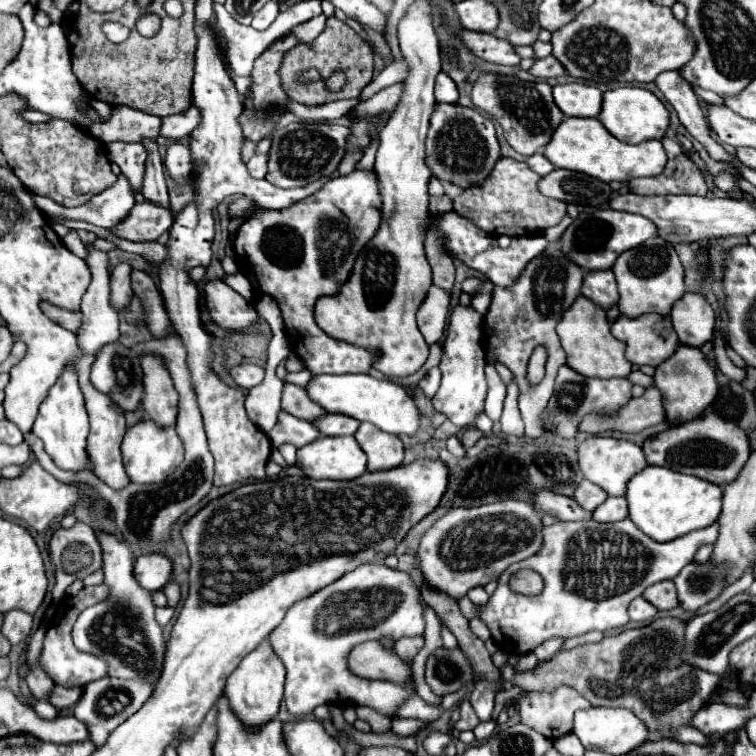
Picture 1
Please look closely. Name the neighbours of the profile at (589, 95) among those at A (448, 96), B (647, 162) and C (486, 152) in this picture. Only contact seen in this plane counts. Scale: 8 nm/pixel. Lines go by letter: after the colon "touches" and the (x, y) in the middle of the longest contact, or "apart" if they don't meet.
A: apart
B: touches (579, 116)
C: apart

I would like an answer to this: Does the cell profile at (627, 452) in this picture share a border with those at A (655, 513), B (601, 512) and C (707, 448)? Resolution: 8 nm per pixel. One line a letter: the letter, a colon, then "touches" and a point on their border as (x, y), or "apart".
A: touches (632, 476)
B: touches (616, 496)
C: touches (644, 455)

